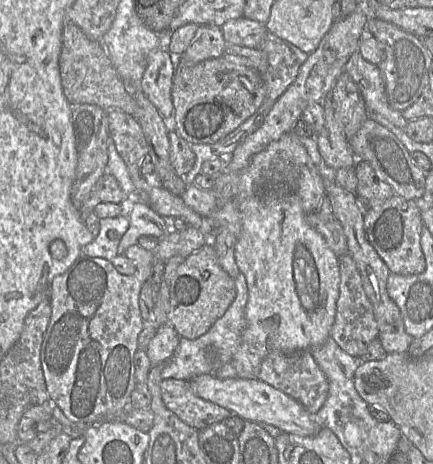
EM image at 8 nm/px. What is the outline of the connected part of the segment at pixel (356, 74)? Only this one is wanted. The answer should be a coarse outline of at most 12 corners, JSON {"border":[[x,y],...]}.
{"border":[[358,51],[345,71],[368,112],[396,127],[408,121],[389,105],[379,65]]}

